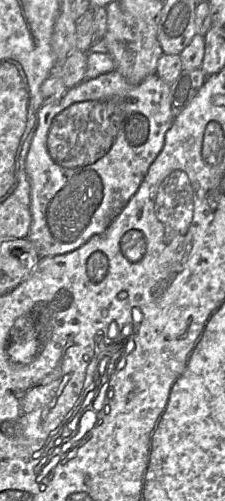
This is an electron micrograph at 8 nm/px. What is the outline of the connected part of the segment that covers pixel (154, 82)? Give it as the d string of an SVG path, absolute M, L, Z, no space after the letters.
M113 70L89 81L81 82L71 89L67 89L60 101L41 106L38 111L38 123L25 162L31 187L30 210L32 216L31 227L27 237L34 244L40 257L69 253L82 246L92 236L101 234L108 228L138 190L149 166L160 153L164 144L165 134L172 122L173 112L170 104L170 85L164 82L157 74L147 76L137 85L131 85L117 70Z

